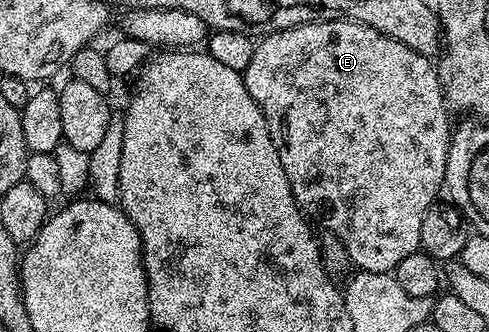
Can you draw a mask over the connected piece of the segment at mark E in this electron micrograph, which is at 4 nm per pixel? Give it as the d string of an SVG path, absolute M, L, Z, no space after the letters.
M335 19L325 23L303 23L263 36L256 43L254 57L250 57L250 65L246 65L242 74L246 89L250 89L250 97L254 97L266 117L274 149L278 149L278 157L282 157L282 169L286 169L286 177L290 181L296 204L305 216L313 220L321 219L324 222L323 230L332 231L334 237L338 237L338 241L346 245L346 253L350 253L353 264L359 270L387 275L395 272L398 261L403 261L410 257L410 253L420 250L422 217L426 217L426 209L430 209L430 205L437 202L439 195L436 194L439 191L441 194L444 187L448 146L454 134L454 127L448 124L450 108L444 102L444 88L440 85L440 77L429 56L419 55L414 49L378 33L378 29L370 29L349 19Z

